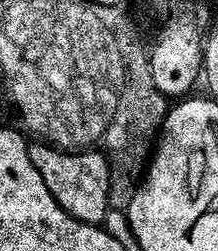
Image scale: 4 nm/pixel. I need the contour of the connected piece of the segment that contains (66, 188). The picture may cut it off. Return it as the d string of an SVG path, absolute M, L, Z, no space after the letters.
M33 140L29 142L29 155L31 164L39 168L39 176L43 176L43 184L47 184L58 206L81 222L104 223L105 214L110 213L109 164L105 161L104 153L93 148L84 152L70 152L41 140Z

